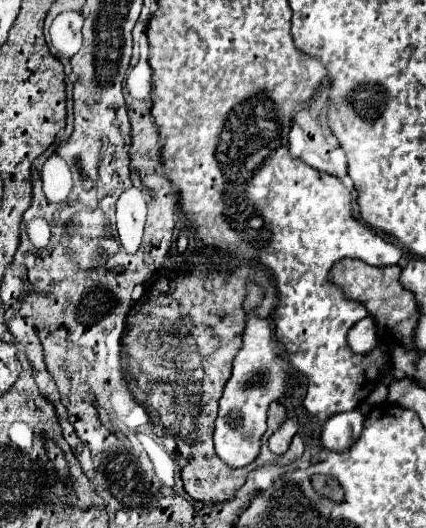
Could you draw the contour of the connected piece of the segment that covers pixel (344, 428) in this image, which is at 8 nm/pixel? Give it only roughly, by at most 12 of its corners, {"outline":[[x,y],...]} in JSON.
{"outline":[[362,407],[332,415],[320,445],[344,451],[358,439],[366,411]]}

